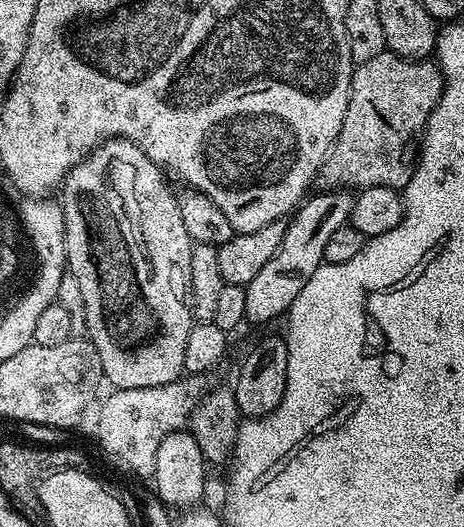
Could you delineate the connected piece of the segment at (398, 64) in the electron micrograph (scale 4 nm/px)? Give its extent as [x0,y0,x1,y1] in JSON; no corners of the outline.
[320,52,442,191]

